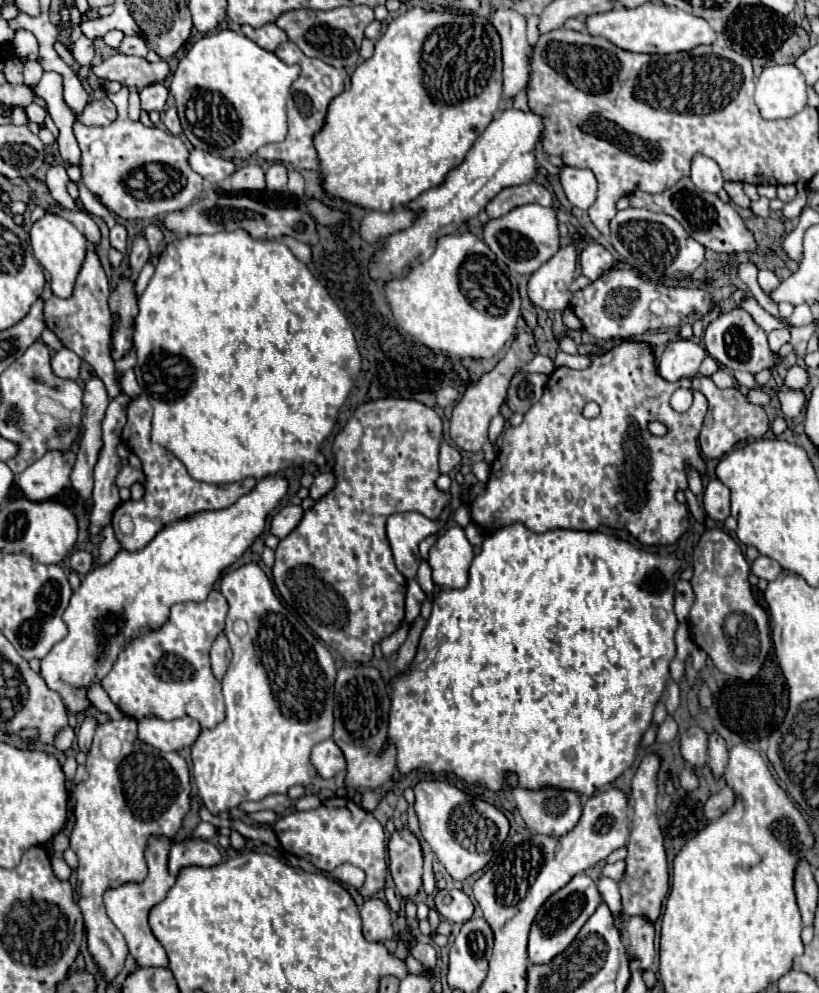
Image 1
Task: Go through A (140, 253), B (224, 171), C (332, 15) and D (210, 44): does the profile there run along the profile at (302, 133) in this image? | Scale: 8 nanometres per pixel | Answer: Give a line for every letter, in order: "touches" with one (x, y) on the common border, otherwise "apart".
A: apart
B: apart
C: touches (314, 57)
D: touches (285, 102)

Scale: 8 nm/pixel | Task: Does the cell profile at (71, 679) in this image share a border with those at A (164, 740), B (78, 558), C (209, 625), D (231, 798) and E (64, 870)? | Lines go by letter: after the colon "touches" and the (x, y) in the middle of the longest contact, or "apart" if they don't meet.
A: apart
B: touches (88, 572)
C: touches (153, 630)
D: touches (223, 573)
E: apart

